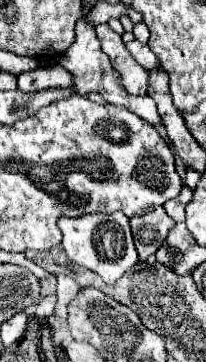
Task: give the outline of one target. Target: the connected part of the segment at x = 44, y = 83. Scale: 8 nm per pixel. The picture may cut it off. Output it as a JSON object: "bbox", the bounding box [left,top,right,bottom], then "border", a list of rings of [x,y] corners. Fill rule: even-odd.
{"bbox":[18,64,70,94],"border":[[[58,64],[48,68],[36,68],[32,72],[22,72],[18,76],[18,90],[28,94],[62,86],[70,86],[70,78],[66,78],[66,70],[62,70],[62,66]]]}

